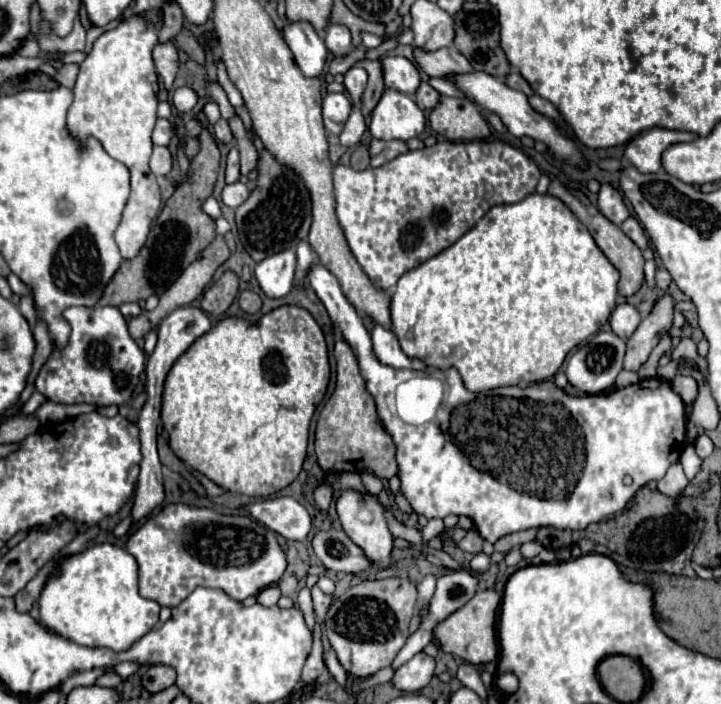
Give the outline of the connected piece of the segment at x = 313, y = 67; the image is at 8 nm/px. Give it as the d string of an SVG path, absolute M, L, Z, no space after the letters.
M305 20L287 22L283 26L283 38L291 48L295 62L305 76L321 76L327 60L327 46L319 32Z

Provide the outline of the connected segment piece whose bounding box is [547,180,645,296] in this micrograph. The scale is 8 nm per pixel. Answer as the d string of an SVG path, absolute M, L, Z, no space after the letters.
M553 180L553 182L549 184L549 190L547 190L547 192L569 206L569 210L587 226L587 230L591 232L591 236L595 238L595 242L597 242L597 246L603 250L603 254L609 258L609 262L621 272L619 294L623 294L623 296L635 294L635 292L641 288L641 282L643 282L643 262L645 262L641 250L637 248L637 244L635 244L631 238L627 238L627 236L619 230L619 226L615 226L611 220L607 220L607 218L589 202L589 198L587 198L583 192L579 192L579 190L565 190L563 184L557 182L557 180Z

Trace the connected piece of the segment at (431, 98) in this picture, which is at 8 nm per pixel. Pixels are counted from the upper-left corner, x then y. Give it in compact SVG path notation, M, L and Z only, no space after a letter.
M423 80L423 82L419 84L417 92L415 92L415 104L417 104L421 110L431 110L431 108L435 108L437 100L439 100L439 92L433 90L433 88Z

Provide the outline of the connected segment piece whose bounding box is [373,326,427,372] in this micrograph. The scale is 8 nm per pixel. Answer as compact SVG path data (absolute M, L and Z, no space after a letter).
M373 326L373 352L377 360L385 366L393 368L409 368L409 370L419 370L427 372L425 364L415 364L399 346L397 336L391 330L385 330L383 326Z

